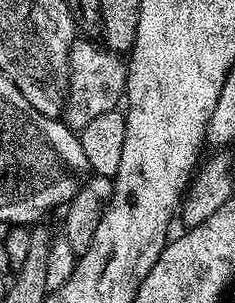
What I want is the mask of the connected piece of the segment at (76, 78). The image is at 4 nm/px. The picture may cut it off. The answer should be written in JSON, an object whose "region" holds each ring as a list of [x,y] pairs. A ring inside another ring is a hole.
{"region":[[[77,40],[69,47],[69,90],[65,93],[63,121],[74,132],[87,128],[95,116],[118,109],[125,92],[126,59],[98,46]]]}

